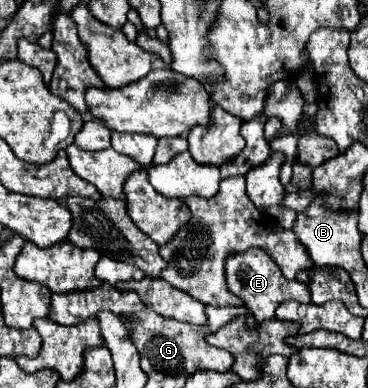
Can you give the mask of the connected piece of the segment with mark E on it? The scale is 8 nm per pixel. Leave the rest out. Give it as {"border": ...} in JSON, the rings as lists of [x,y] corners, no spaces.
{"border":[[[248,249],[246,253],[238,253],[238,255],[230,255],[226,259],[226,279],[228,279],[228,289],[238,295],[240,299],[244,299],[246,307],[252,311],[256,323],[264,323],[268,319],[274,317],[276,307],[282,301],[294,299],[298,303],[308,303],[310,301],[310,291],[306,287],[306,283],[300,281],[287,280],[276,263],[268,257],[266,251],[262,249]]]}

